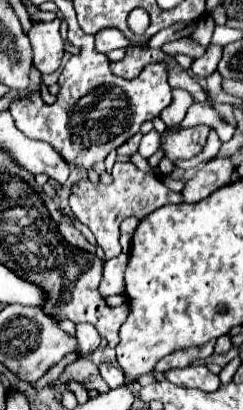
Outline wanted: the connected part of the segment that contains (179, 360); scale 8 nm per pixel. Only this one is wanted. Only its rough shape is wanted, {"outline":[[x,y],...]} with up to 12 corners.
{"outline":[[216,339],[201,348],[177,350],[165,356],[155,372],[185,368],[214,353]]}

